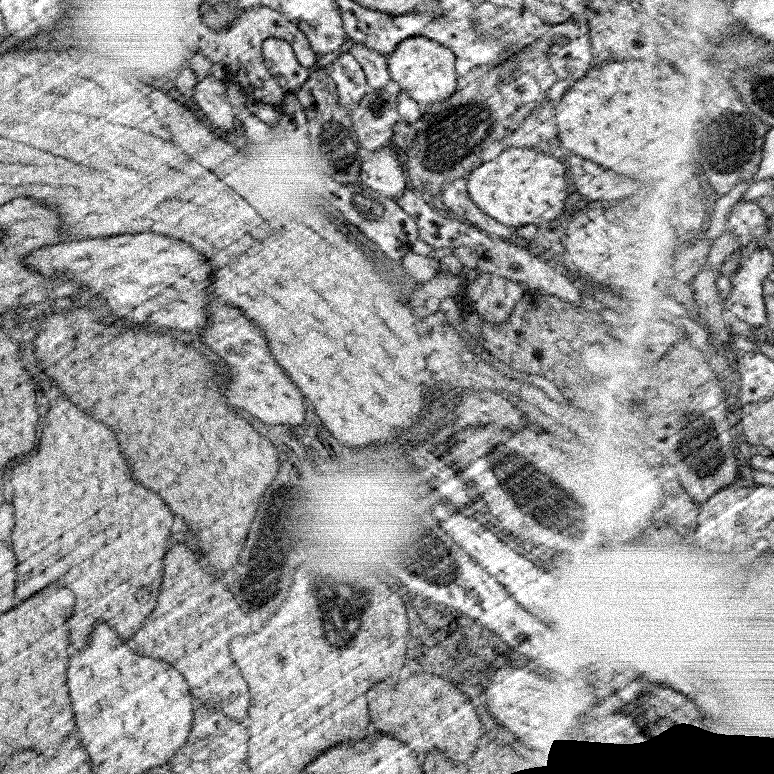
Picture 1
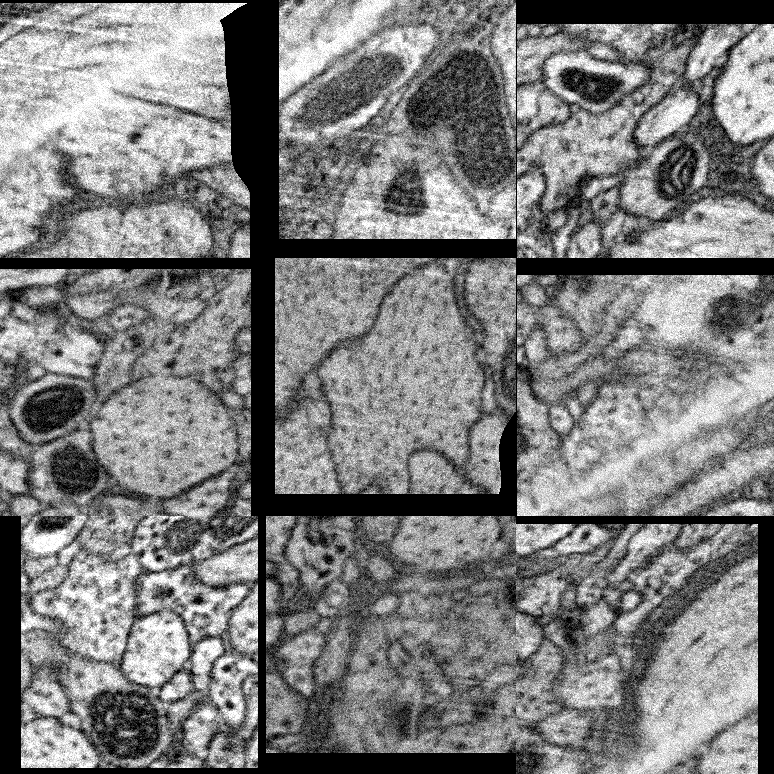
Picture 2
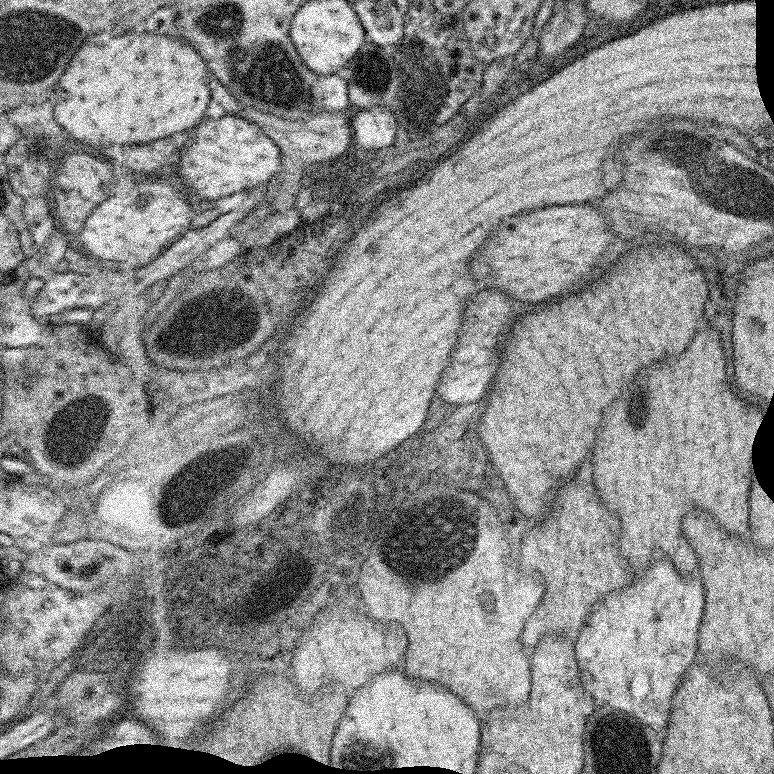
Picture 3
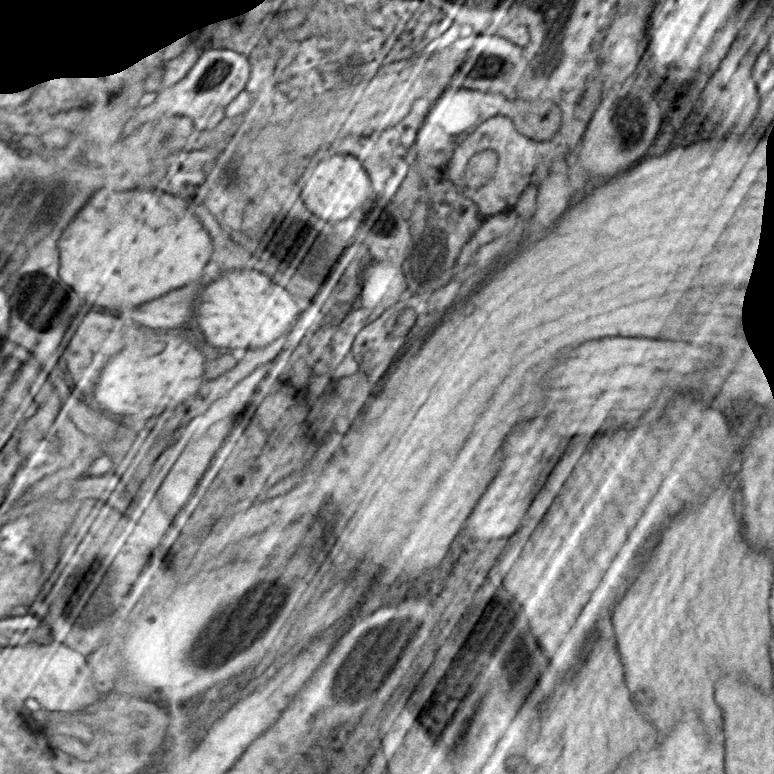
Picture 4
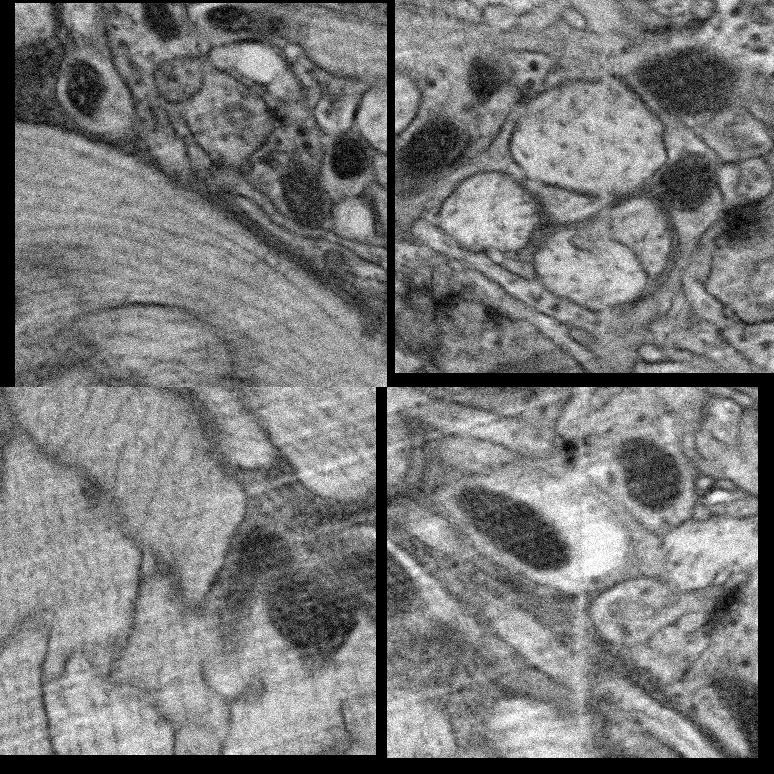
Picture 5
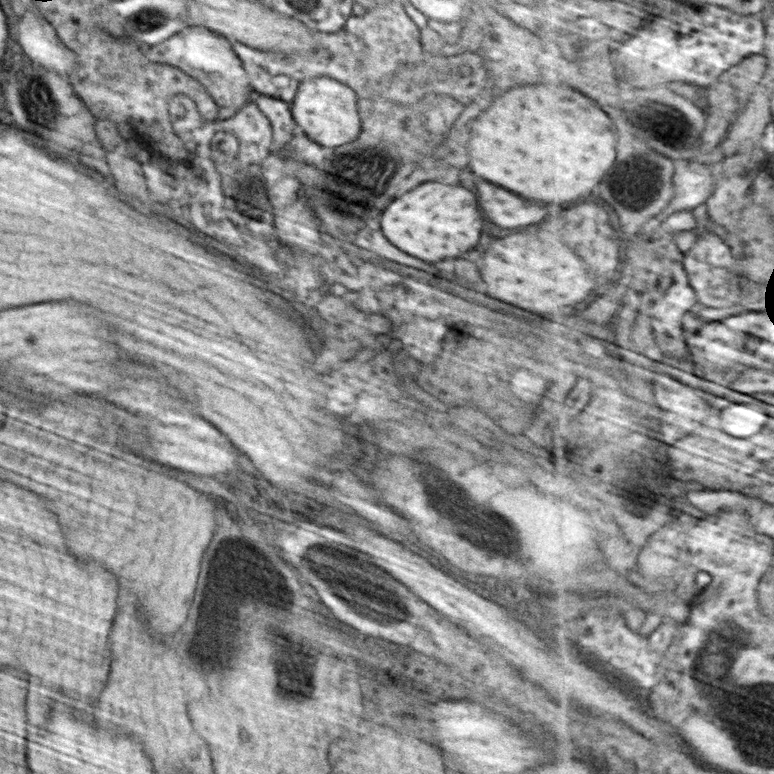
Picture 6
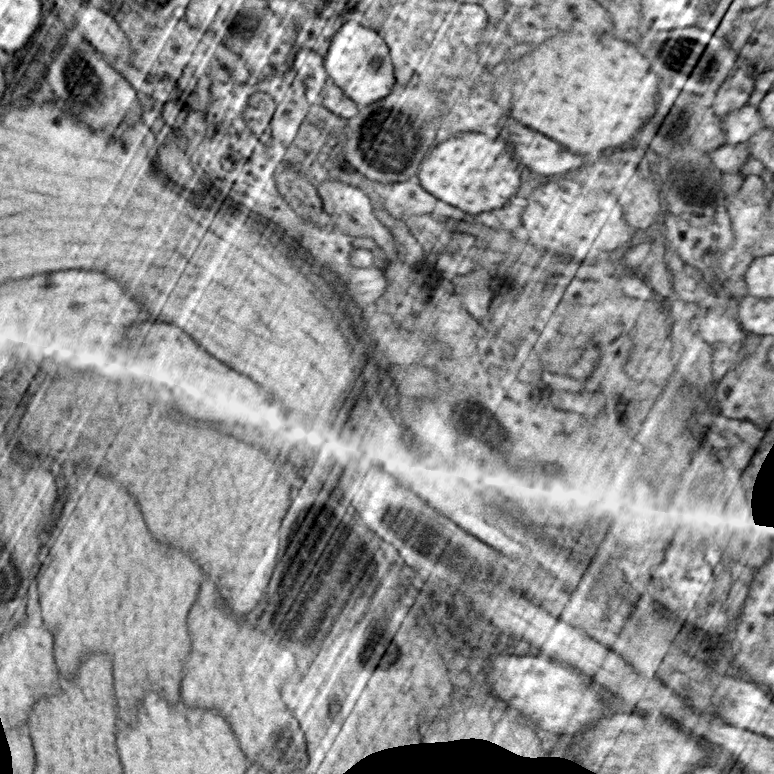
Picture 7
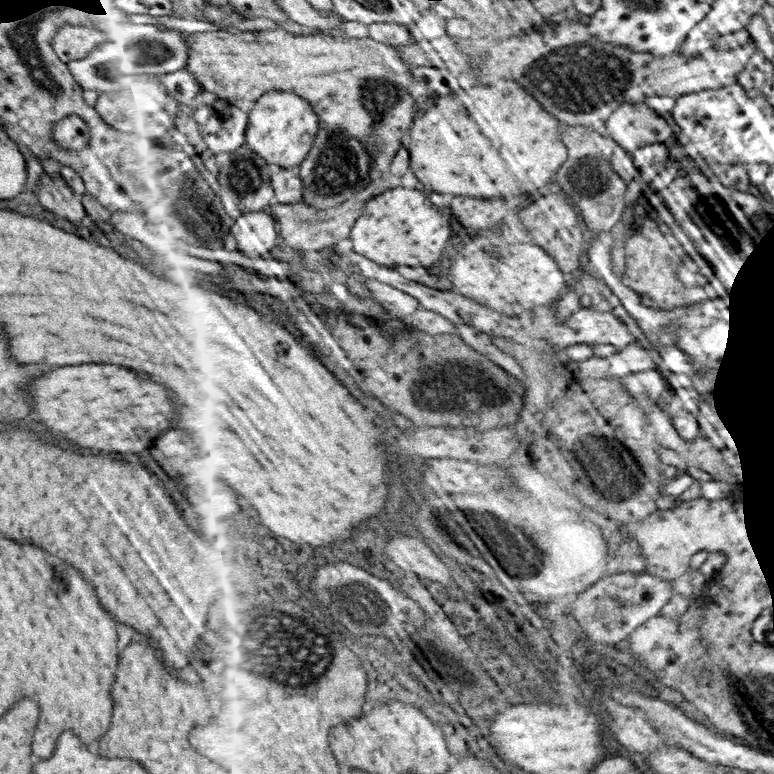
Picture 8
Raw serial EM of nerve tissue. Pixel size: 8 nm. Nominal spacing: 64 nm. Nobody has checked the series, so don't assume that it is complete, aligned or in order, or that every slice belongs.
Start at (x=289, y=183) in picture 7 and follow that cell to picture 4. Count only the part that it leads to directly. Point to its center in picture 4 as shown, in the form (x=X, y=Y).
(x=442, y=218)

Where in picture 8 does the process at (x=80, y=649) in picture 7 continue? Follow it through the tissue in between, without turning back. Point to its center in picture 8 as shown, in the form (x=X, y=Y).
(x=28, y=625)

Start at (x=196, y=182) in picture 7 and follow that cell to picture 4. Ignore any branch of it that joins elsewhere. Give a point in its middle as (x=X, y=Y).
(x=552, y=197)

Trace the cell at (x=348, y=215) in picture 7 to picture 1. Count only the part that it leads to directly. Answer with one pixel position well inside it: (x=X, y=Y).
(x=383, y=174)

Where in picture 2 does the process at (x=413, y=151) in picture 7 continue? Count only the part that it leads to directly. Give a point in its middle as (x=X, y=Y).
(x=127, y=723)

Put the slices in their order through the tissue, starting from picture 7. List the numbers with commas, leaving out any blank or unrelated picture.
7, 2, 6, 1, 4, 5, 8, 3

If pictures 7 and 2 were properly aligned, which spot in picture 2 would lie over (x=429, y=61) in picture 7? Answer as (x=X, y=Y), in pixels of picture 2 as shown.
(x=88, y=647)

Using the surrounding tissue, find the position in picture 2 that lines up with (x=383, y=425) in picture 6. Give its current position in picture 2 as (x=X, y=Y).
(x=567, y=719)

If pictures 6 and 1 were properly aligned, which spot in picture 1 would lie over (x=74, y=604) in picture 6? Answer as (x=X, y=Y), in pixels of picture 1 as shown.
(x=127, y=537)

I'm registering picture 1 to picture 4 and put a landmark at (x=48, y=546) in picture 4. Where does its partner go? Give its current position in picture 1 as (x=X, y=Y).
(x=736, y=387)

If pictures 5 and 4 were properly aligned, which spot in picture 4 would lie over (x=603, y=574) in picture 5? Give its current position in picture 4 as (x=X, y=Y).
(x=149, y=685)

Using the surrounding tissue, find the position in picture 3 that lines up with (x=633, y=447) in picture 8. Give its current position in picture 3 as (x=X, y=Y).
(x=49, y=418)

